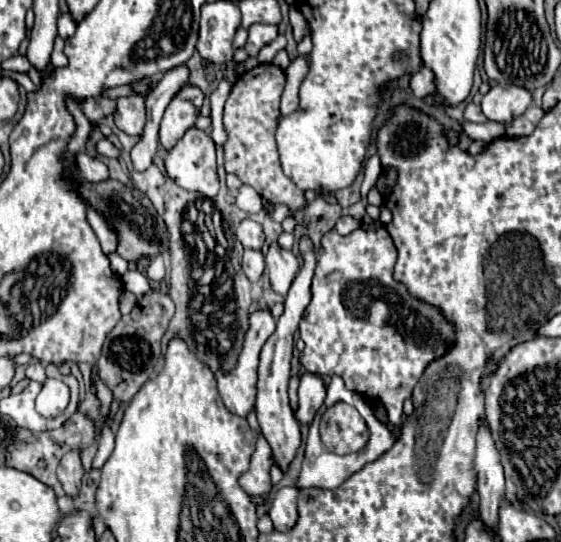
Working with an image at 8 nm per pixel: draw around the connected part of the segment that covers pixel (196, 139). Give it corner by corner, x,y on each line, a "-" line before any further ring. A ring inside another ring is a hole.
197,128
187,130
185,136
181,138
181,142
177,142
177,146
167,152
165,166
167,166
169,178
173,178
173,182
177,186
181,186
183,190
199,192
199,194
203,194
207,198
213,198
217,194
217,190
219,190
217,166
215,166
215,144
209,138
209,134
203,132
203,130
197,130

